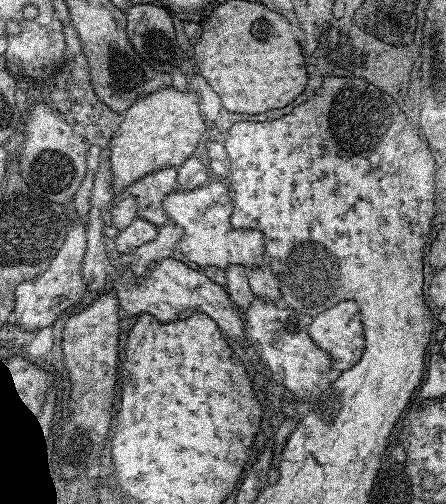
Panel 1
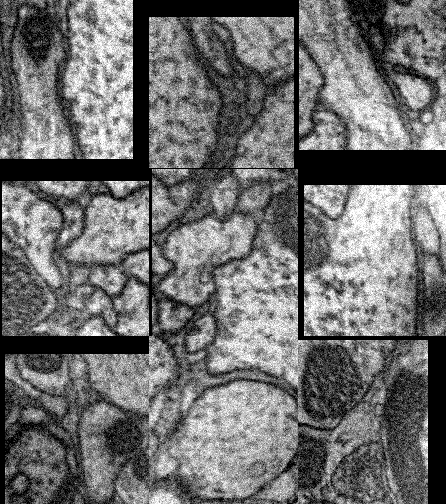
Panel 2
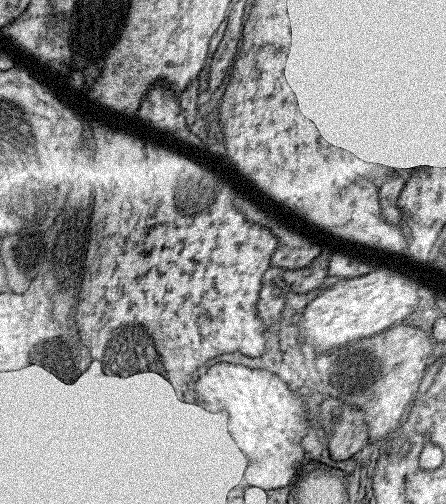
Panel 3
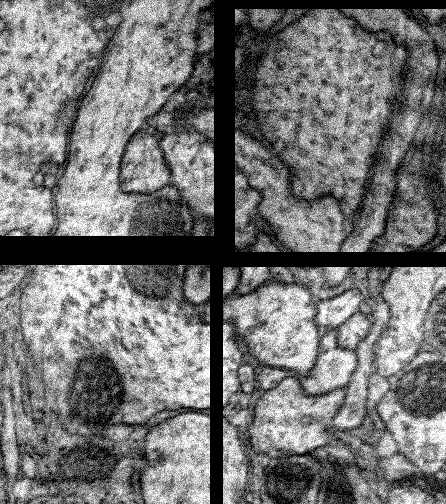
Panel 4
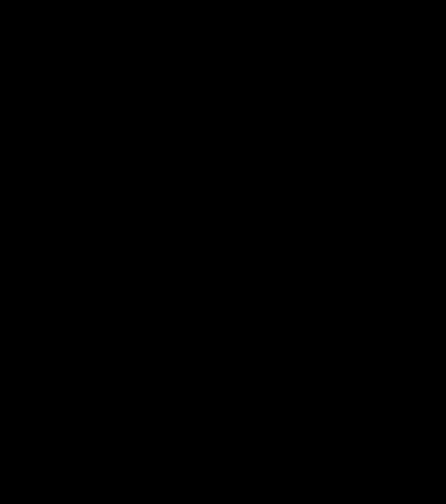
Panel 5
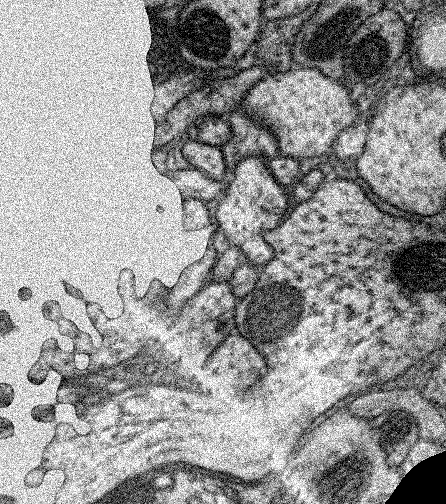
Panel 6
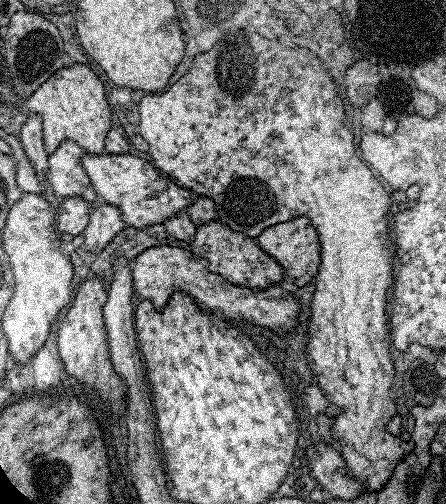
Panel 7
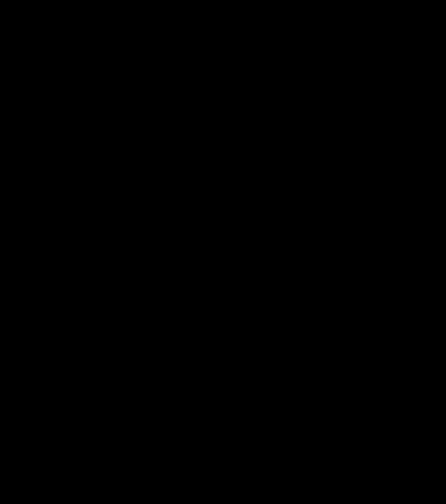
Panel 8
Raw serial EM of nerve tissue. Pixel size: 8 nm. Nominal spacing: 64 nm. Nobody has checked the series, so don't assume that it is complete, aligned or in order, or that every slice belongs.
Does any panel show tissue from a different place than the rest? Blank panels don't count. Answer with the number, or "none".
none

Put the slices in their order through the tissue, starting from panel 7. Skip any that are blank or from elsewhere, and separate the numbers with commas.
7, 4, 6, 1, 2, 3

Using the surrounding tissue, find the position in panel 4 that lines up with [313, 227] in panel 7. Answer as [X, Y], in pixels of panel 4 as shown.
[121, 177]

